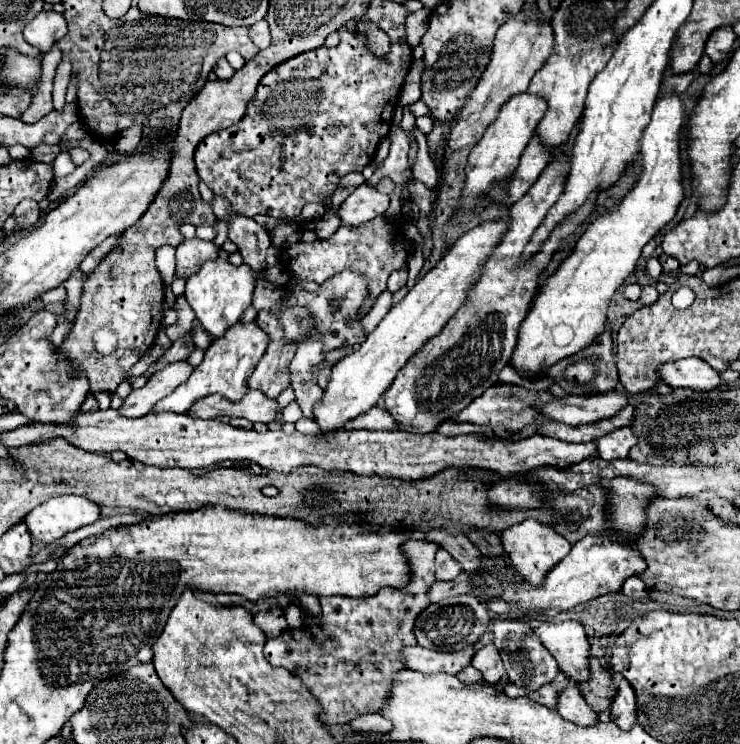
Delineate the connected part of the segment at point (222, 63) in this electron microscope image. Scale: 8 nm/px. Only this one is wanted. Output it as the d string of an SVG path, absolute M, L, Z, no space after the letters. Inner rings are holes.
M223 56L223 58L219 58L217 60L217 64L213 66L213 72L219 76L219 78L229 78L229 76L233 76L233 68L231 68L231 64L227 62L227 58Z

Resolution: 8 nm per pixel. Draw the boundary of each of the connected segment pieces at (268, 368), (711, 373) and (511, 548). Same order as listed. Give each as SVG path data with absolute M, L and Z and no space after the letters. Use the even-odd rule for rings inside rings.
M261 312L257 324L267 332L269 346L255 366L255 372L249 376L247 386L261 390L269 398L277 398L285 388L289 388L287 364L293 358L293 344L285 344L281 324L277 324L271 312Z
M685 358L661 366L661 378L671 388L691 388L695 392L711 392L723 384L719 372L709 368L701 358Z
M525 520L525 524L517 524L517 528L509 528L509 532L503 532L501 538L503 538L503 548L509 554L511 562L515 564L517 572L533 586L541 586L547 572L557 562L561 562L571 550L571 544L561 534L557 534L551 526L545 526L537 520Z

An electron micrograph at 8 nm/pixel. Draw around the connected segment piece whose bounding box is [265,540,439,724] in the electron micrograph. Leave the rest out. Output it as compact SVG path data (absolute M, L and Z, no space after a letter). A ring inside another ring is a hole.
M409 540L405 544L405 554L409 556L409 564L413 568L413 580L407 588L395 590L395 588L381 588L377 596L369 598L343 598L343 596L329 596L321 598L323 612L319 616L307 616L303 630L285 630L279 638L267 640L265 644L265 658L273 666L283 666L291 674L297 674L303 684L311 690L311 694L321 702L323 714L321 720L325 724L347 724L355 720L357 716L379 712L385 708L389 696L391 696L391 684L393 676L399 670L405 670L405 662L401 656L401 650L405 646L415 646L415 620L417 616L431 604L427 598L429 588L435 584L435 552L437 544L423 542L423 540Z

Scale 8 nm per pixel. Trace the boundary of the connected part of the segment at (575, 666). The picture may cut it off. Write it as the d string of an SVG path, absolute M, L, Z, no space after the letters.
M535 622L533 634L553 654L559 670L575 682L589 680L589 640L579 622Z

